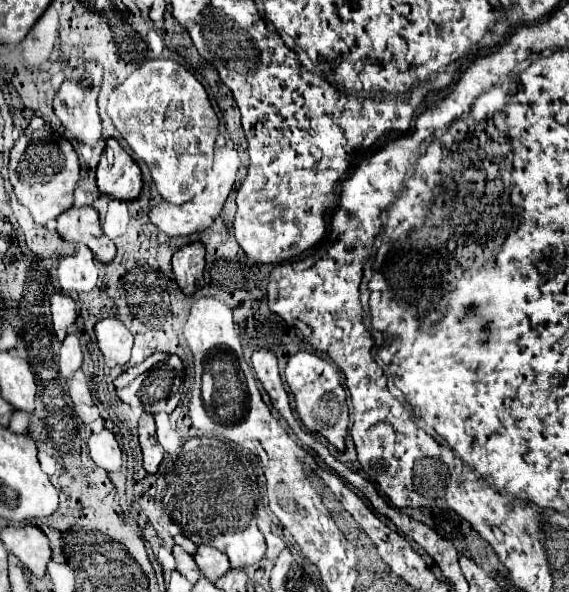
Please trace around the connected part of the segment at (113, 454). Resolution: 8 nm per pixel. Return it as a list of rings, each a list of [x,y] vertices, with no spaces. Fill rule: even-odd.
[[[103,429],[101,433],[91,435],[91,439],[89,439],[89,451],[91,451],[91,459],[99,467],[103,467],[105,471],[117,473],[121,469],[121,463],[123,463],[121,449],[119,449],[119,445],[117,445],[117,441],[115,441],[115,437],[113,437],[111,431]]]

